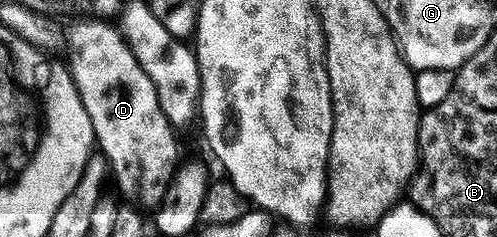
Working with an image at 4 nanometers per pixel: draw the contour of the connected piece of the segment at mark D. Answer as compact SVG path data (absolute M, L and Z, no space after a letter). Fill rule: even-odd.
M91 19L93 20L79 20L65 32L65 44L71 47L69 71L77 86L77 94L81 94L81 102L89 114L89 122L93 122L95 143L98 151L107 159L113 184L127 196L133 196L145 204L151 204L150 206L158 205L181 160L179 144L175 141L176 129L162 113L157 90L149 75L138 65L122 31L114 24L115 29L106 19Z

